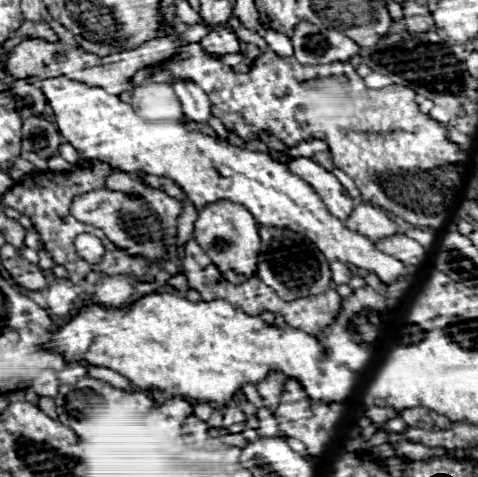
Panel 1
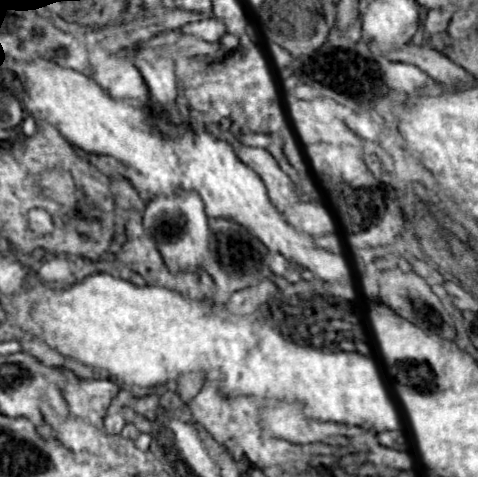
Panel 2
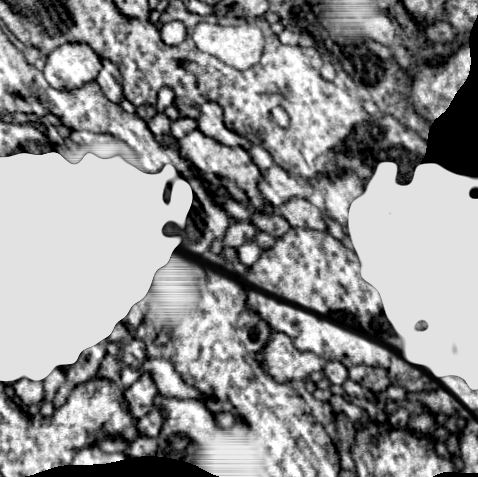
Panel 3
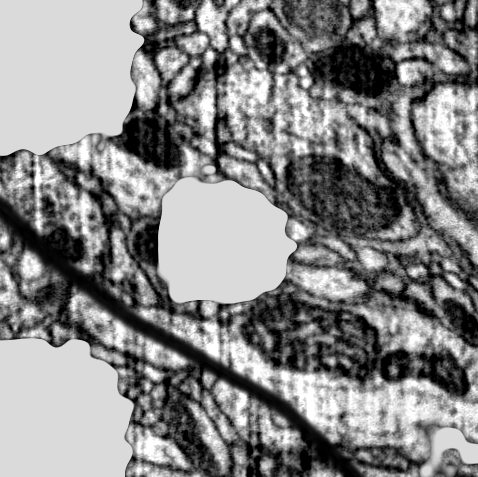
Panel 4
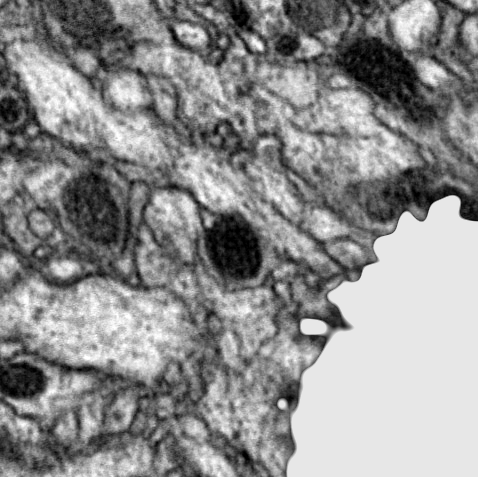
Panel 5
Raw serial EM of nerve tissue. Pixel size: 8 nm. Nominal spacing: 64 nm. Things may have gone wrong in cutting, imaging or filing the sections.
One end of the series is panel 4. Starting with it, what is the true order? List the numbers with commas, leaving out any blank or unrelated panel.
4, 2, 1, 5, 3

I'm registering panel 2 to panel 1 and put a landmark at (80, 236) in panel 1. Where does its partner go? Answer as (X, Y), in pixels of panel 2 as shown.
(31, 210)

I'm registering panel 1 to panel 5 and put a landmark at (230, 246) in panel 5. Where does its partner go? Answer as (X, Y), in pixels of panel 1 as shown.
(288, 255)

